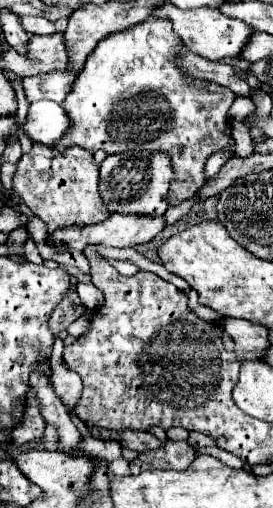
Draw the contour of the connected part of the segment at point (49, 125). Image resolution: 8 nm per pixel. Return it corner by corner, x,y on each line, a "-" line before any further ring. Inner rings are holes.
36,100
30,104
24,132
30,140
52,144
60,140
72,128
72,120
66,110
52,100

